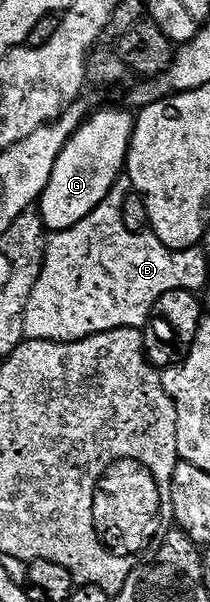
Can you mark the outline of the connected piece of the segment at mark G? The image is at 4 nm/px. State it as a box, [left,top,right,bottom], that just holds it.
[37,110,132,232]

